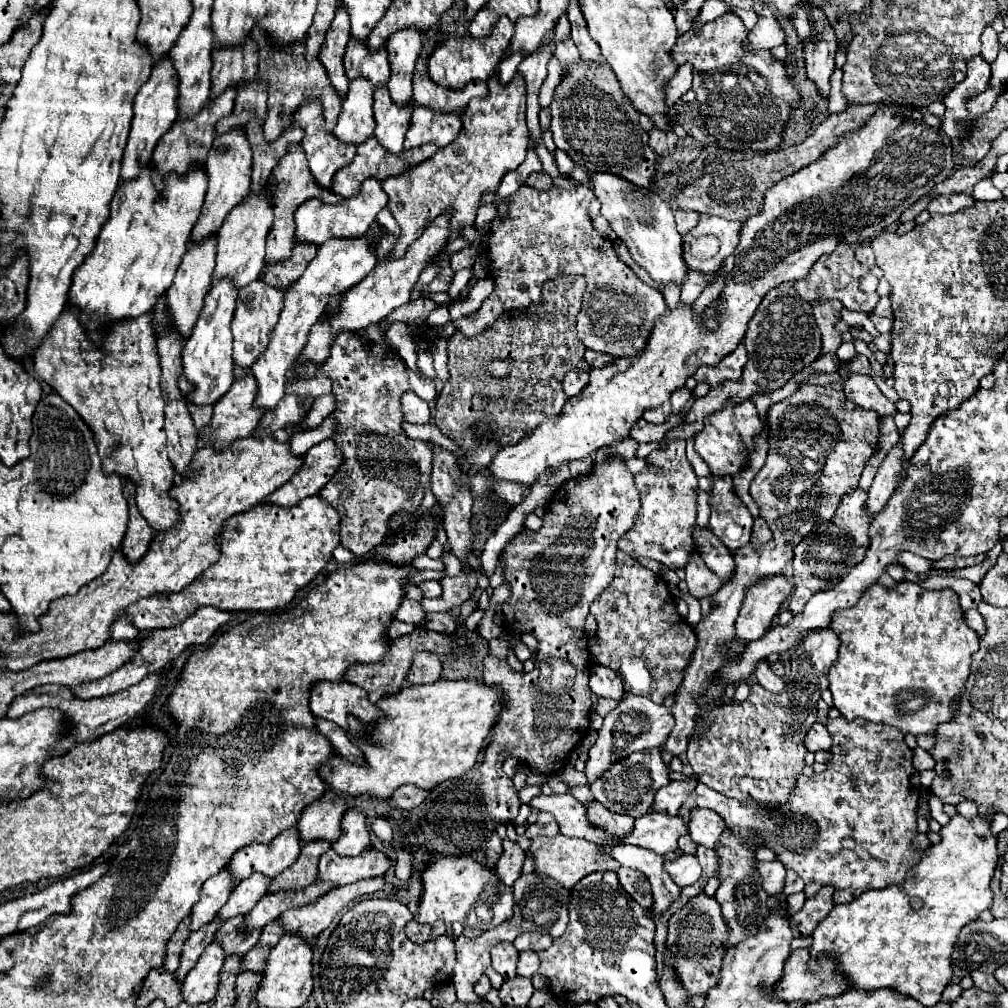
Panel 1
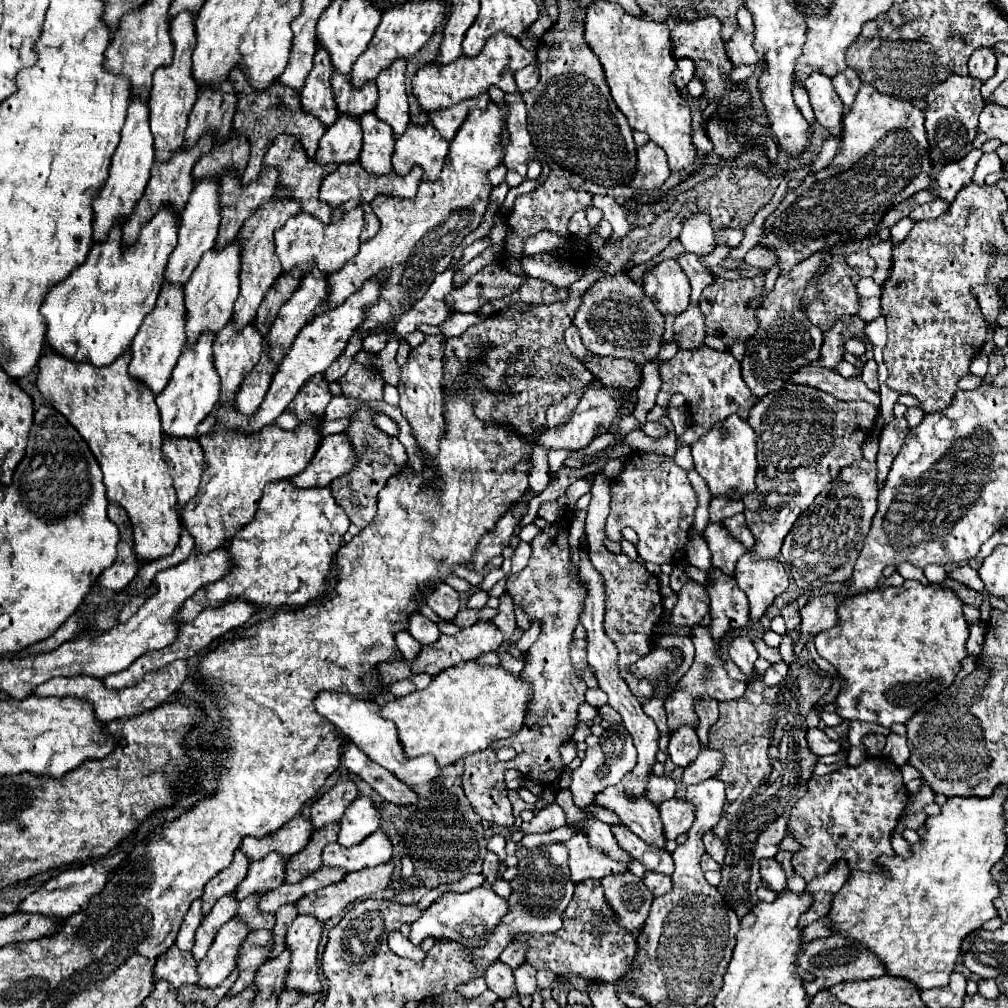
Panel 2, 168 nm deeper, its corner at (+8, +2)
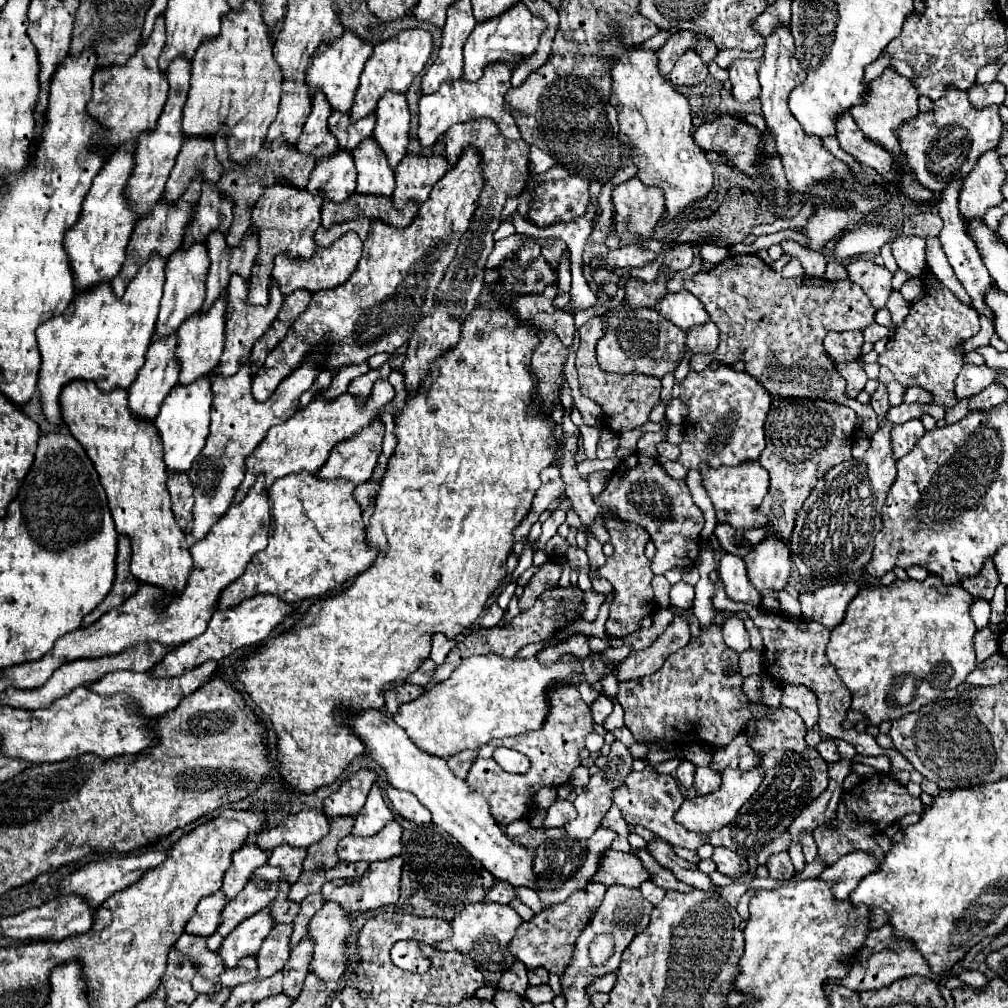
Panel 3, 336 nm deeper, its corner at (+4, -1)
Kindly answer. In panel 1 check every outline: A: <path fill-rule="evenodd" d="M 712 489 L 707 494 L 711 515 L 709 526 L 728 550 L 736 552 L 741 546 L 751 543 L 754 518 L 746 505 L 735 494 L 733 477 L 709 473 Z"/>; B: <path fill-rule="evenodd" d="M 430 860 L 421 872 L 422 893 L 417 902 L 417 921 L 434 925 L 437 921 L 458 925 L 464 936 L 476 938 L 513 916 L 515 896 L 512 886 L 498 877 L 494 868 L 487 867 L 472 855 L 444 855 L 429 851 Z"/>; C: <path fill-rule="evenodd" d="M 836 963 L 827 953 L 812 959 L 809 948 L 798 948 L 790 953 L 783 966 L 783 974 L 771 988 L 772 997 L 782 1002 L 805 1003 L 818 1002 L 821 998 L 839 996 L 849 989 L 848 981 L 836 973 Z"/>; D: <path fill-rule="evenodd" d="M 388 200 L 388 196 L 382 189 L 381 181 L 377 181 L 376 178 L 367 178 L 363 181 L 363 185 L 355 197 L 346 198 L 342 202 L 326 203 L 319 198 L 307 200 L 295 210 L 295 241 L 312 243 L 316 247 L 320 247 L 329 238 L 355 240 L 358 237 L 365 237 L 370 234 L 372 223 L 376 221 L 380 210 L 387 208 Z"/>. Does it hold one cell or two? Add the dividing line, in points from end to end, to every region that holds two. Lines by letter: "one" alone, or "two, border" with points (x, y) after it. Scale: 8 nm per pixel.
A: one
B: one
C: one
D: one

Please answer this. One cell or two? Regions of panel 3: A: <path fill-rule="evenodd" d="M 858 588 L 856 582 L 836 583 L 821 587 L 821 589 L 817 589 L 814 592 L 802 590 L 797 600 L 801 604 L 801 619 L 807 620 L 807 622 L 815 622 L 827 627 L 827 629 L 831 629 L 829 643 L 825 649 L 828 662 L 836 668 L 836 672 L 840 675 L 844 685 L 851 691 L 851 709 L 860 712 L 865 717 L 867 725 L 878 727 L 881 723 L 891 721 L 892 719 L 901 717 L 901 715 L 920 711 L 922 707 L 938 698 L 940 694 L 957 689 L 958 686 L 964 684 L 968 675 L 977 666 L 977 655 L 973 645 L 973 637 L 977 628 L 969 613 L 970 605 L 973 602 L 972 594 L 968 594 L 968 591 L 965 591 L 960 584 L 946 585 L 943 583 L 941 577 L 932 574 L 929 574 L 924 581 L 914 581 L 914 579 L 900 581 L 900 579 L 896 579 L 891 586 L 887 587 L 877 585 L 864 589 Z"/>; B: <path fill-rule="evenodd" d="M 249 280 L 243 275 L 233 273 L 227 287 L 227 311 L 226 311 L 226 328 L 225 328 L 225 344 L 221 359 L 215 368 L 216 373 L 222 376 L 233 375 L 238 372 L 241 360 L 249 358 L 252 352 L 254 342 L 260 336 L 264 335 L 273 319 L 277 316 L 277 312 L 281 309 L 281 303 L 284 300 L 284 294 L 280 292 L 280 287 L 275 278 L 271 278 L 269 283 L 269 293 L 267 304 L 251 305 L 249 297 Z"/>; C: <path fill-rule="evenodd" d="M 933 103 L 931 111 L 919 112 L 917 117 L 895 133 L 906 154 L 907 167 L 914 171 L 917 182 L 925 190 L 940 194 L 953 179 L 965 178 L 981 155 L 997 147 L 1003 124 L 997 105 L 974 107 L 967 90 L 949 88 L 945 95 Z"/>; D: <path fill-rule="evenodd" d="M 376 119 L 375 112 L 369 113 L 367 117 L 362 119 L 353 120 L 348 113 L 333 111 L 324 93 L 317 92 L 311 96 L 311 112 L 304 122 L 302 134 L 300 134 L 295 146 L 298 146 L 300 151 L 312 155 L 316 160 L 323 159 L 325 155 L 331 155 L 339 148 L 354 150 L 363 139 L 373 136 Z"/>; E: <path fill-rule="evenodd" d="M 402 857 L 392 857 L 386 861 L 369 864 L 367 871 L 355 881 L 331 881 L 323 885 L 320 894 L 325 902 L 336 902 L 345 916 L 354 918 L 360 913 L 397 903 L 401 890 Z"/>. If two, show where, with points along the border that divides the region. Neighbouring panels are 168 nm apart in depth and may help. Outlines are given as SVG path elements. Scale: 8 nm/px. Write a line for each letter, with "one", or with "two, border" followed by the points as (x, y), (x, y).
A: two, border (859, 589), (847, 604), (843, 619), (831, 630)
B: one
C: one
D: two, border (332, 109), (327, 118), (327, 126), (334, 135), (339, 147)
E: one

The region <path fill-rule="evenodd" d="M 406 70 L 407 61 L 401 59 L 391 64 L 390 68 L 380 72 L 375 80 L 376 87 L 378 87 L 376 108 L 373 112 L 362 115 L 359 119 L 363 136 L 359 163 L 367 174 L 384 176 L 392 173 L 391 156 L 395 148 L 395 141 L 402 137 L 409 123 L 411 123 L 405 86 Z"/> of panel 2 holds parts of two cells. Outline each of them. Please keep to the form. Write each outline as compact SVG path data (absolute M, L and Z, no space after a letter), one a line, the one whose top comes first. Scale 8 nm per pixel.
M396 60L390 68L380 72L375 80L376 87L378 87L378 98L373 114L381 122L388 124L395 141L402 137L411 123L405 86L406 70L407 61Z
M373 112L362 115L359 119L363 141L359 163L367 174L384 176L392 173L391 156L395 148L392 129L381 122Z

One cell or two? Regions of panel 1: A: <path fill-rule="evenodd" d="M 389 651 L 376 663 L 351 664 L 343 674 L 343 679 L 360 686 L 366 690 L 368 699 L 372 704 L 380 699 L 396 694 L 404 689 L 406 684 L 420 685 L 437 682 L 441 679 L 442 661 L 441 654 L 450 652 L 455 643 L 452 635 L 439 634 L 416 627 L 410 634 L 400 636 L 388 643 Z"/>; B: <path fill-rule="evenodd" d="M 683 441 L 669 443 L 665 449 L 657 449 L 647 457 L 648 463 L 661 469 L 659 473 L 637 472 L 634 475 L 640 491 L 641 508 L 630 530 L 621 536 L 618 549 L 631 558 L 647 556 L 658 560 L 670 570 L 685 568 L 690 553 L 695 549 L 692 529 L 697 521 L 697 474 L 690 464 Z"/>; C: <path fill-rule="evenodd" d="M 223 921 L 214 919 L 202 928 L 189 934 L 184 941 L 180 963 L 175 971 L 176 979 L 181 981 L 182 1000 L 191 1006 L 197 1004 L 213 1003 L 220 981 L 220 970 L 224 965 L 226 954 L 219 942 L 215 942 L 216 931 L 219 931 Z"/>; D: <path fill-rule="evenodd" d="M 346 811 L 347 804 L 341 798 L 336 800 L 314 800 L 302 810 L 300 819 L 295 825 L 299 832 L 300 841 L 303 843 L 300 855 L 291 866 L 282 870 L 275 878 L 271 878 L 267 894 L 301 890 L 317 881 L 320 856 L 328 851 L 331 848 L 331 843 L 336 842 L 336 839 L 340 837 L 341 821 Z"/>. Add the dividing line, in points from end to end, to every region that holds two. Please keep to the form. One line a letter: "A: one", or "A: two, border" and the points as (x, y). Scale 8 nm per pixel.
A: two, border (440, 655), (432, 649), (418, 651), (412, 657), (412, 663), (406, 674), (406, 683)
B: one
C: two, border (213, 941), (203, 950), (196, 963), (181, 981)
D: two, border (331, 842), (326, 839), (315, 839), (303, 843)

